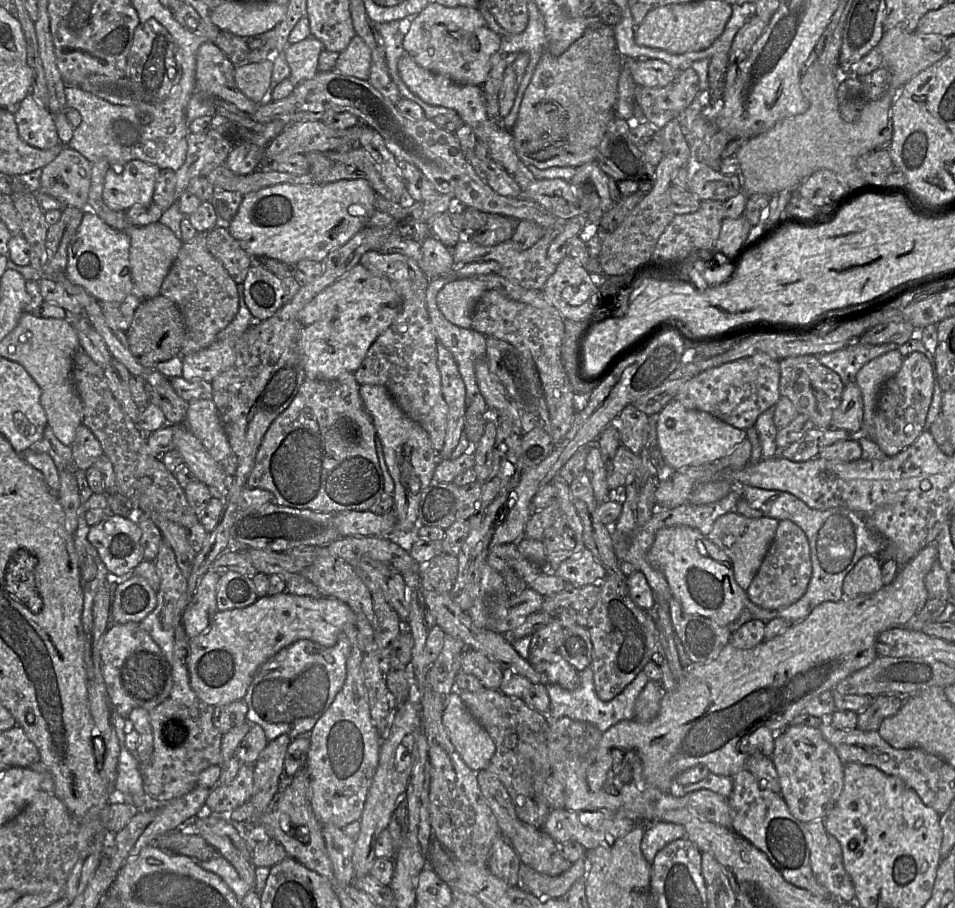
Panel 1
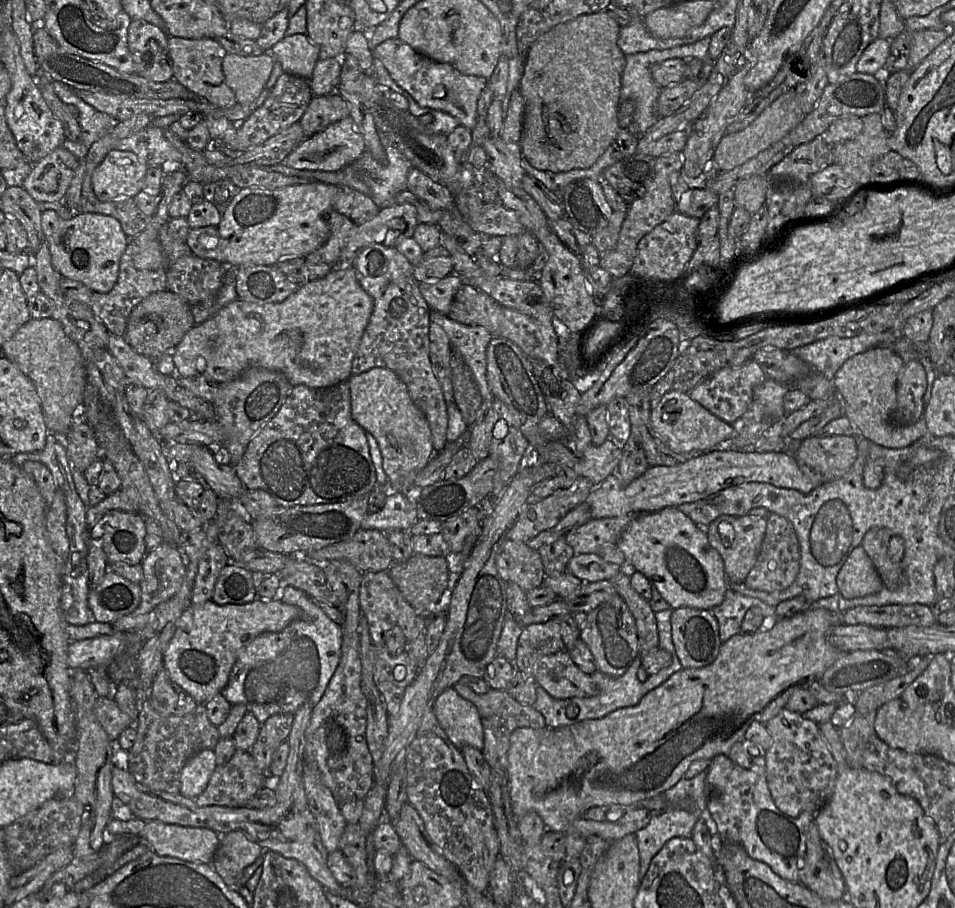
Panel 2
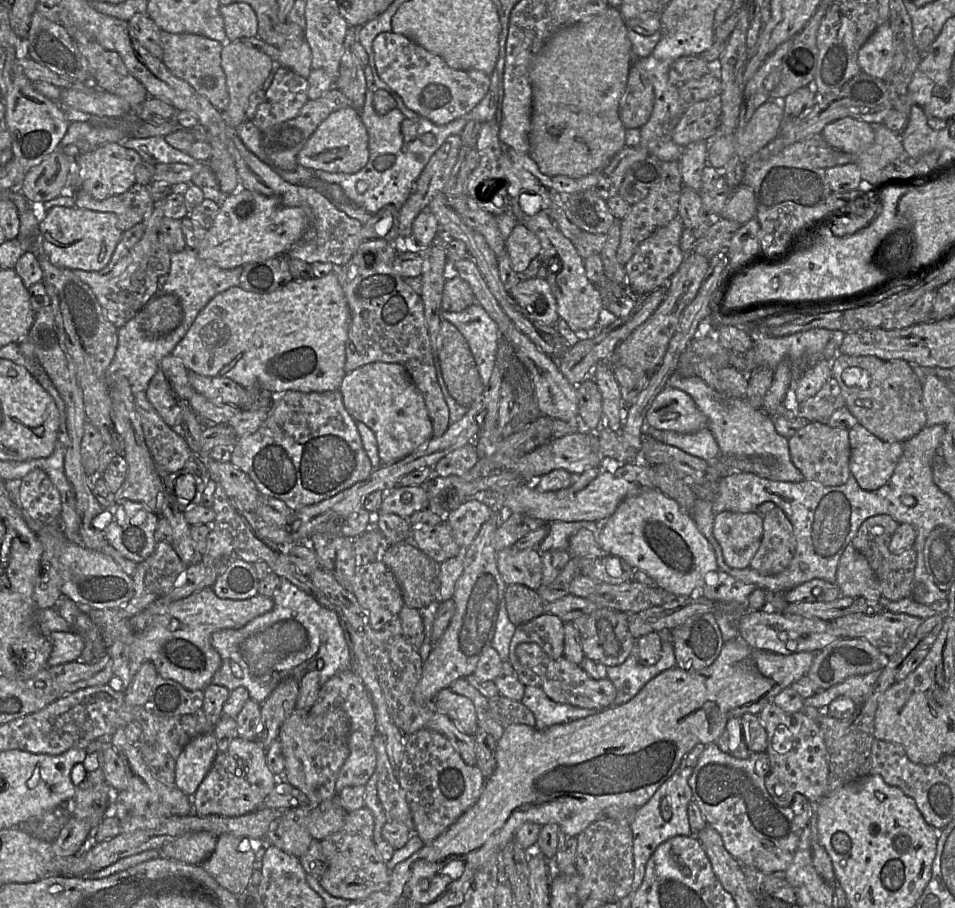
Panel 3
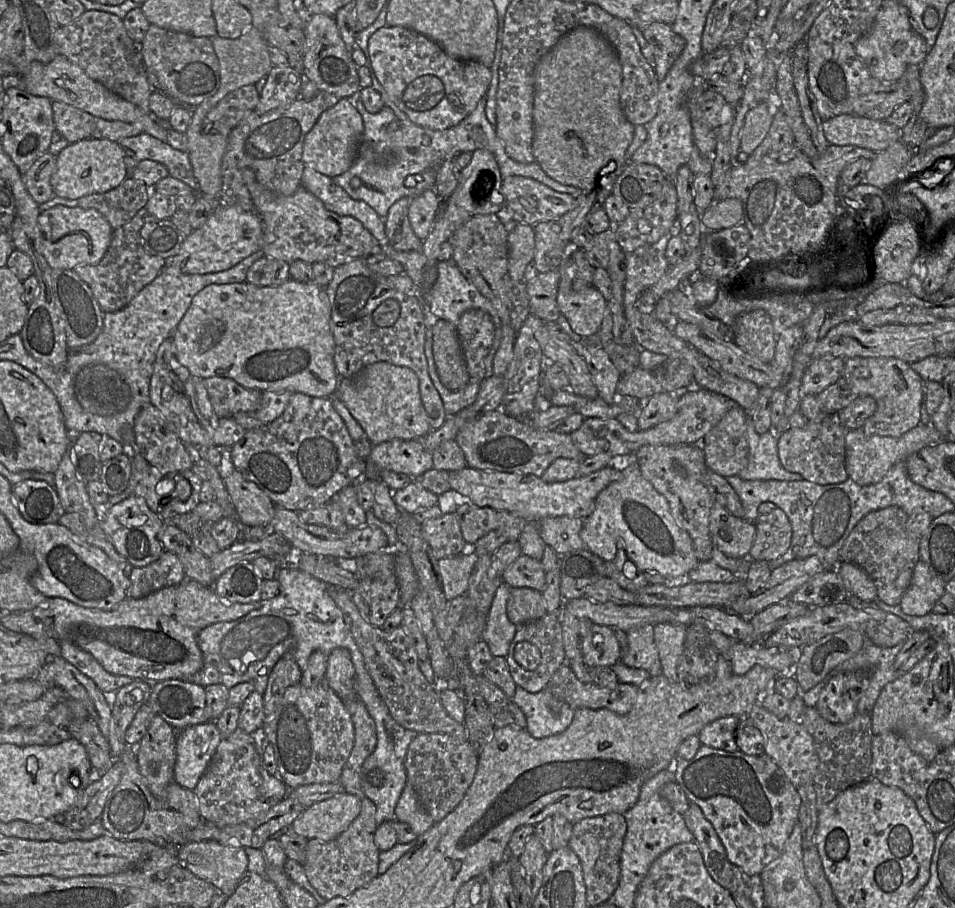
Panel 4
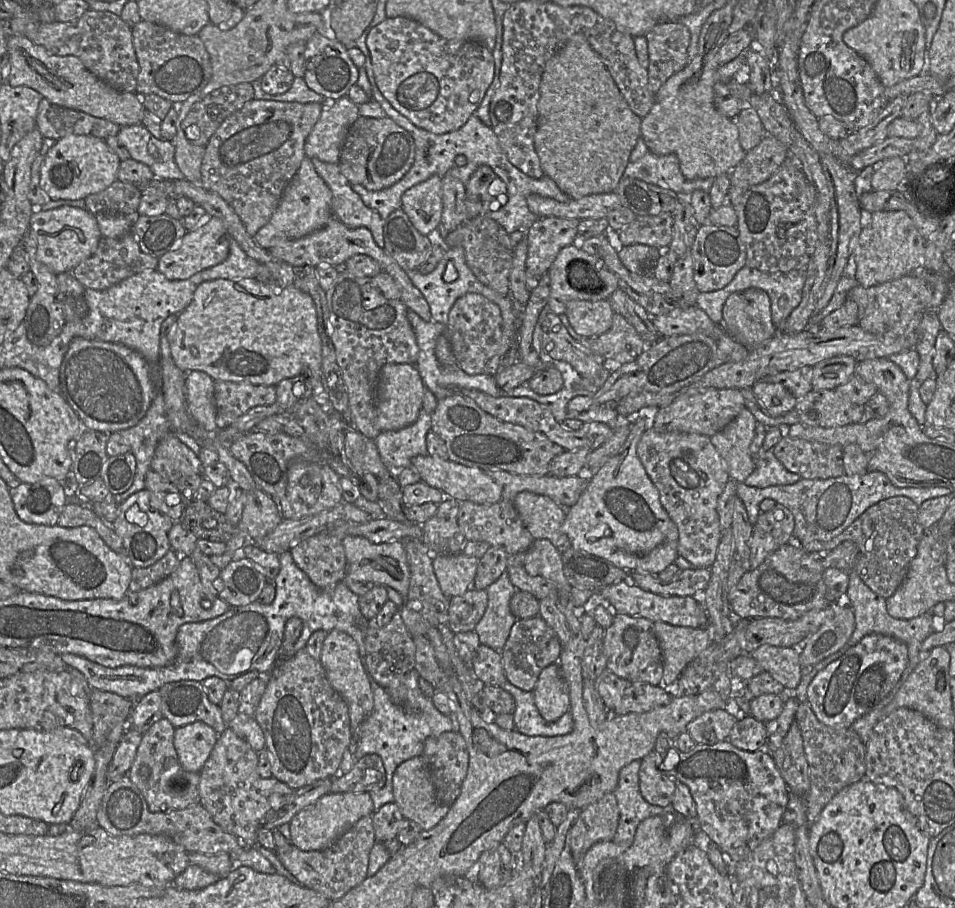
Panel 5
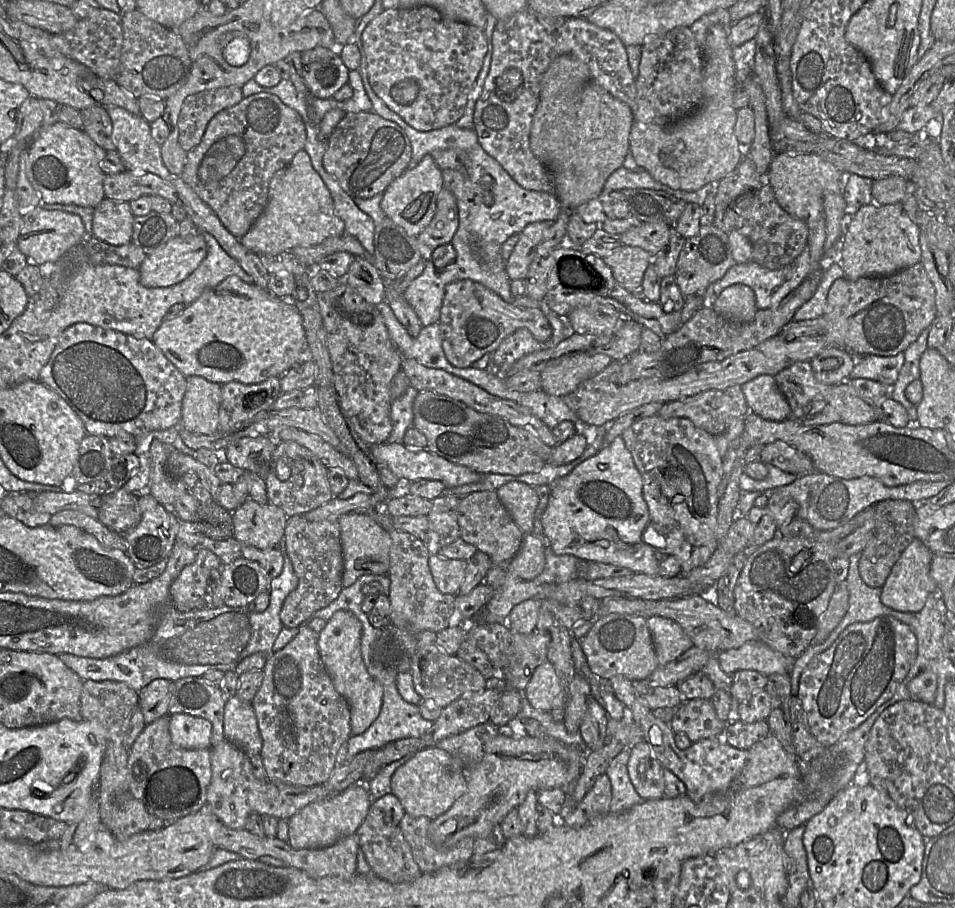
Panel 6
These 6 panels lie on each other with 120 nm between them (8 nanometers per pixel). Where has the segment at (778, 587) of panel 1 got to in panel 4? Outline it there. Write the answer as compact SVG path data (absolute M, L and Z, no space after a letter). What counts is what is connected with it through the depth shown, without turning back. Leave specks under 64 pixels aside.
M776 507L767 515L759 515L754 524L756 534L749 552L752 560L771 561L788 551L792 540L792 527L783 510Z

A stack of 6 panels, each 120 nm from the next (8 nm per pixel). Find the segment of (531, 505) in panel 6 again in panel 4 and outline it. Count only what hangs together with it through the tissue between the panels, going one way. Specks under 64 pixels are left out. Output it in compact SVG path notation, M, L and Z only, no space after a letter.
M568 516L547 517L536 521L539 534L546 545L558 555L586 549L580 537L583 520Z

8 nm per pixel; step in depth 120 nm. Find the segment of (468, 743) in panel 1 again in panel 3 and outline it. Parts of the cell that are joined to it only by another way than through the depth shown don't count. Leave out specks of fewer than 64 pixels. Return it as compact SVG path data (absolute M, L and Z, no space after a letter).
M450 688L439 691L434 699L435 706L441 714L446 715L463 733L474 736L478 722L473 702Z

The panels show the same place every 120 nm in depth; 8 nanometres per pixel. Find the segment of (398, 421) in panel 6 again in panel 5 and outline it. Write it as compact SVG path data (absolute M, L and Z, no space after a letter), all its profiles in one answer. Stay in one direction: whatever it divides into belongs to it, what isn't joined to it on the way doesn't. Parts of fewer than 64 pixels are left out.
M420 410L417 420L400 430L381 432L375 439L379 455L391 472L411 467L412 459L428 454L426 436L431 431L431 415Z

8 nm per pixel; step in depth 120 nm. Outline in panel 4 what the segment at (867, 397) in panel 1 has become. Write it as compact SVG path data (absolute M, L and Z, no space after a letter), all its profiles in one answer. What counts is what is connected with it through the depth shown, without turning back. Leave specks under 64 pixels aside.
M892 357L844 359L842 378L859 396L871 396L877 404L875 413L861 430L868 436L901 437L921 423L921 406L924 399L924 380L910 364Z

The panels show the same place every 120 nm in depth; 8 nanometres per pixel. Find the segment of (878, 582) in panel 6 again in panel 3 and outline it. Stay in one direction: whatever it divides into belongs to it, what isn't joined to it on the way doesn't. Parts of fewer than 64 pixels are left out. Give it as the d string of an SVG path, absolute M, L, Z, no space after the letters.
M876 515L866 519L861 524L851 541L851 545L867 559L872 568L881 587L881 596L890 601L899 601L906 597L911 597L916 566L916 552L913 547L897 555L889 552L888 546L892 535L899 525L889 515Z

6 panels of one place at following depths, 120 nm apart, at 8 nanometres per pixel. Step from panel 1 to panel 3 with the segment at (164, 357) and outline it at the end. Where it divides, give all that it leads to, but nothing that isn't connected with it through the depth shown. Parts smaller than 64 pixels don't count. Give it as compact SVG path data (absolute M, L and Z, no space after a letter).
M157 294L134 318L147 336L159 338L178 328L183 317L183 307L176 295Z

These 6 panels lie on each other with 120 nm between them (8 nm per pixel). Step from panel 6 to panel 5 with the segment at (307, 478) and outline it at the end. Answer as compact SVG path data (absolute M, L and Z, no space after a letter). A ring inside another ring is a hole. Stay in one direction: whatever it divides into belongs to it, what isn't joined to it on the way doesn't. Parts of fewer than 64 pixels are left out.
M294 458L296 463L290 464L287 470L287 487L284 496L278 501L282 519L299 519L318 514L326 509L333 508L343 501L340 487L342 478L328 465L314 463L303 458ZM302 475L310 475L310 483L307 486L300 484Z

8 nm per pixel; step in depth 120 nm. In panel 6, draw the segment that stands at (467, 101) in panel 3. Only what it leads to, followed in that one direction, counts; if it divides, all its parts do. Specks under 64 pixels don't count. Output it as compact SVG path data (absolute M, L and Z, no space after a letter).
M431 6L383 10L366 26L361 41L374 93L422 132L455 124L462 117L487 53L483 30L448 20Z

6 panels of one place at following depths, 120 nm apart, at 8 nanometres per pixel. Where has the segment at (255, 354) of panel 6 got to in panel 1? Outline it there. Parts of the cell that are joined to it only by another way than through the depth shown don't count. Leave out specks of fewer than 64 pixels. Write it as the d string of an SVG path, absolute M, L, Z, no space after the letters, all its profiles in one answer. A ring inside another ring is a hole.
M360 263L354 265L299 313L297 347L306 379L331 380L353 374L377 337L393 323L401 305L401 296L387 278L375 275ZM216 339L209 347L184 356L182 377L186 380L202 379L212 384L213 379L233 363L238 339Z

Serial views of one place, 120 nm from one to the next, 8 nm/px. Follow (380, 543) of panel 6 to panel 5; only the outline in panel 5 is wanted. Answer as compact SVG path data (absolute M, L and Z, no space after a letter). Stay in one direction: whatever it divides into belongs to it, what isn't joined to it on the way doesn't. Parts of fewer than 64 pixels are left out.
M345 536L342 540L345 550L347 577L355 582L371 582L375 585L390 587L396 590L402 597L406 597L410 585L410 570L407 562L406 552L402 541L390 541L381 544L374 544L361 536Z

